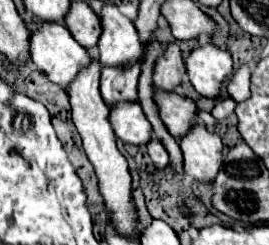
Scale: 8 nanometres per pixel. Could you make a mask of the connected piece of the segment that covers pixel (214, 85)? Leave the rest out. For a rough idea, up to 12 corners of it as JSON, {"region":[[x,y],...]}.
{"region":[[215,44],[195,48],[185,60],[201,96],[217,98],[233,74],[231,54]]}

